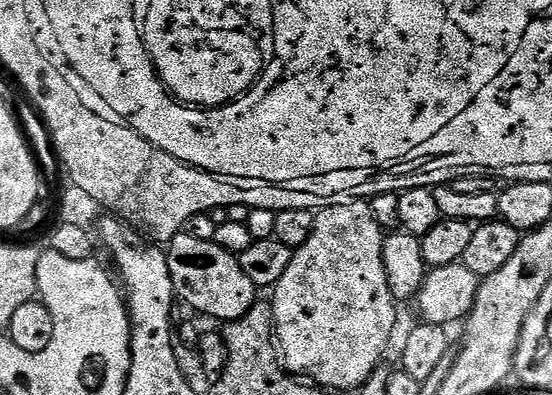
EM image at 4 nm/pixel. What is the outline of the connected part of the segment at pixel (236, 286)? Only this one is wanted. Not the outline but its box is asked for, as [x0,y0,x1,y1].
[166,232,258,323]

